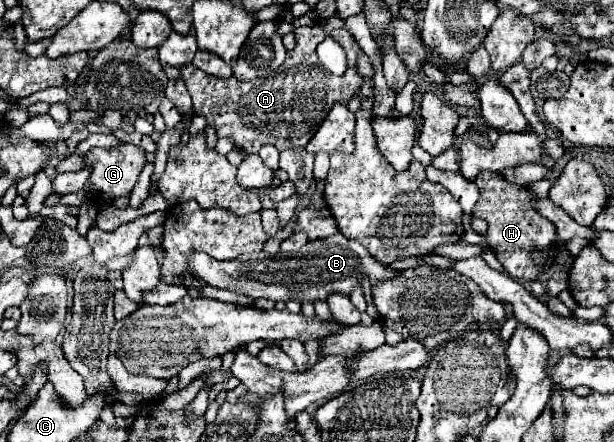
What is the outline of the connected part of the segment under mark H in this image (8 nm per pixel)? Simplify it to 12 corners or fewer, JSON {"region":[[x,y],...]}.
{"region":[[479,172],[473,216],[505,272],[535,280],[531,252],[555,226],[529,192],[497,172]]}

